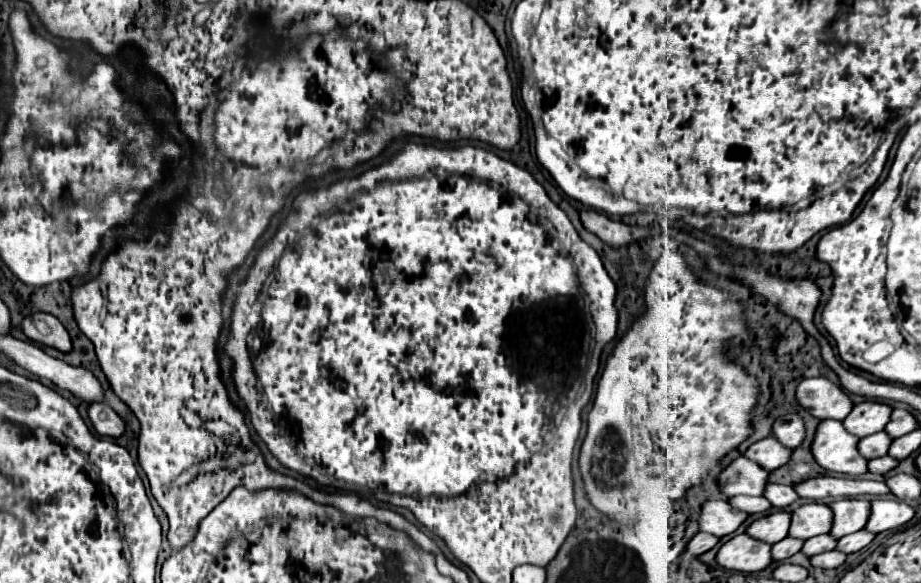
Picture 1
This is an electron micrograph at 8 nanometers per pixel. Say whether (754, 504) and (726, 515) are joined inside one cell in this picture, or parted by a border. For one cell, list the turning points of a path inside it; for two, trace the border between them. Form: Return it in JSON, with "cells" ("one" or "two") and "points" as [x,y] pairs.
{"cells":"two","points":[[727,499],[728,502],[733,507],[735,507],[735,509],[738,509],[739,511],[744,511],[745,513],[749,514]]}

